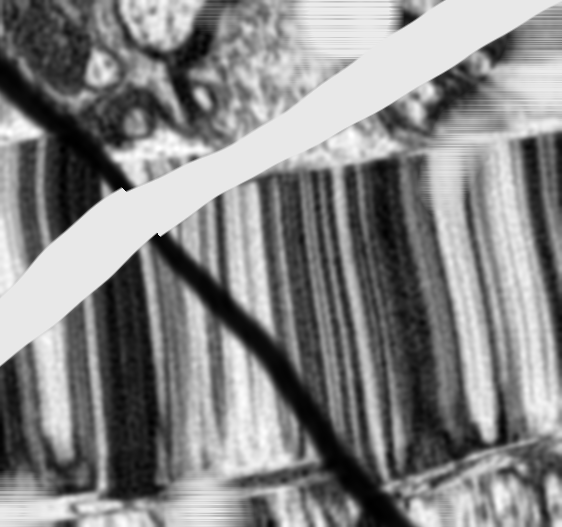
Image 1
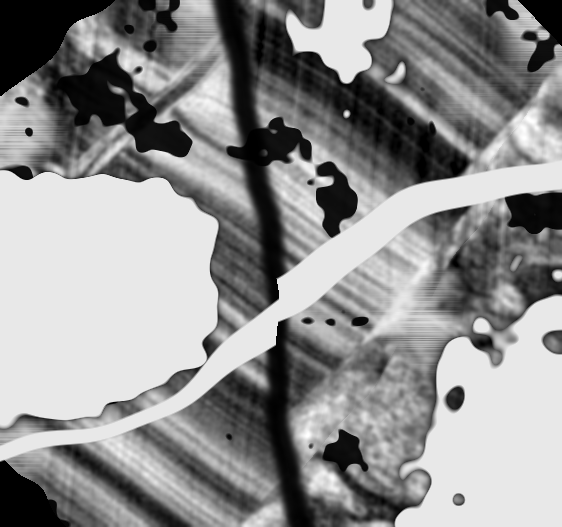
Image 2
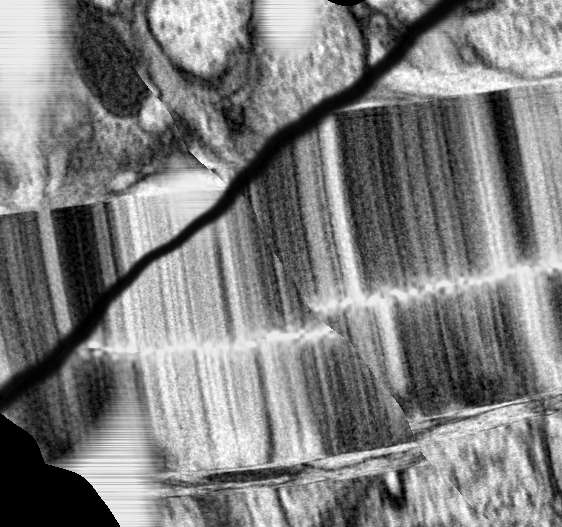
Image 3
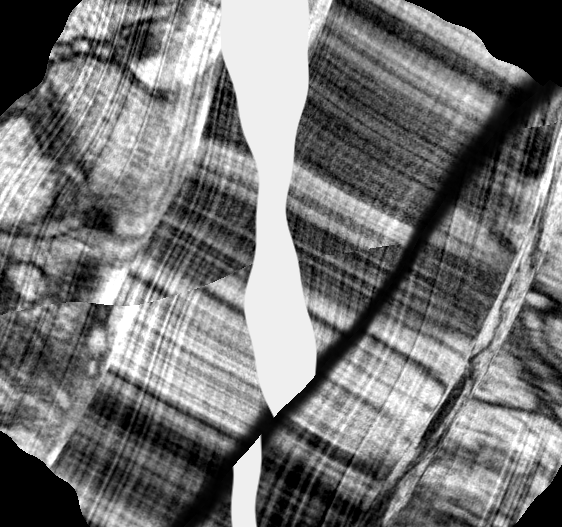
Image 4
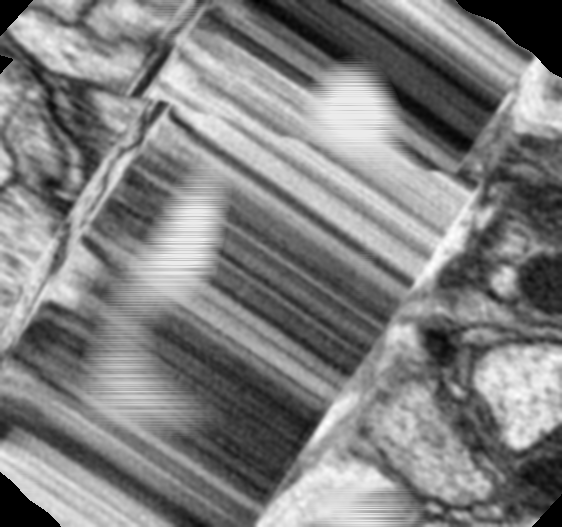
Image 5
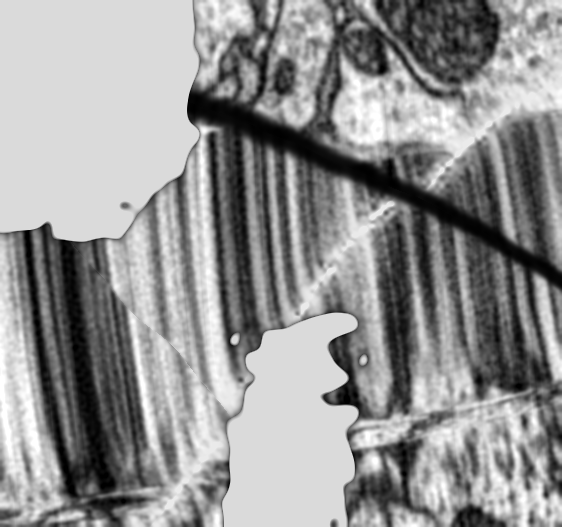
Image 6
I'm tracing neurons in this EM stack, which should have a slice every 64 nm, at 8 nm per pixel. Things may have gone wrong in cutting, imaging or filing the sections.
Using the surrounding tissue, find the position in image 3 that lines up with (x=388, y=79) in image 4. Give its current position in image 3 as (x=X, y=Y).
(x=466, y=187)

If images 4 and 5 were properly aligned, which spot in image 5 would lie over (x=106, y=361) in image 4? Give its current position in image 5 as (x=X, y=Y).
(x=476, y=196)

